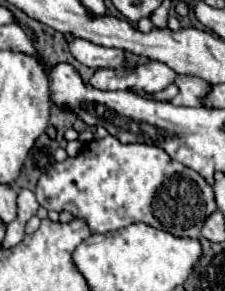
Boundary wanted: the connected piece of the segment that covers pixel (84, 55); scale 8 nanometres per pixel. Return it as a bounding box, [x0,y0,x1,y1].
[68,39,132,69]

